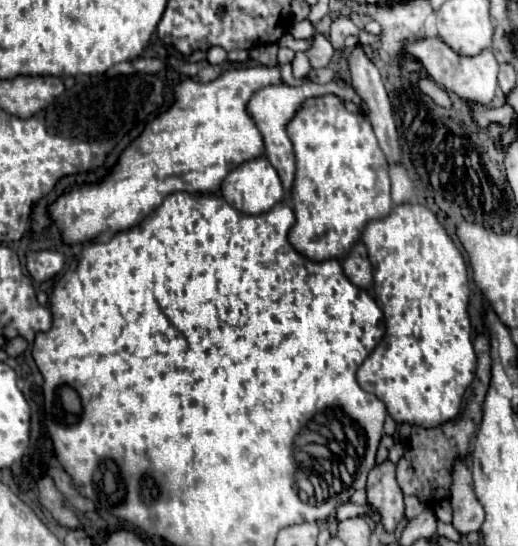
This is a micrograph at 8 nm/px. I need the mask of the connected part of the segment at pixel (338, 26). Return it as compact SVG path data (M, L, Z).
M336 16L334 20L332 20L332 26L330 26L330 42L334 44L334 48L340 52L342 50L342 40L346 38L346 36L350 36L350 34L356 34L356 32L352 32L352 30L360 30L350 18L346 18L346 16Z

